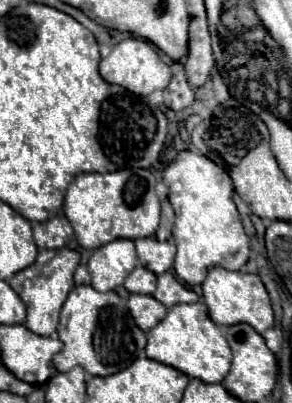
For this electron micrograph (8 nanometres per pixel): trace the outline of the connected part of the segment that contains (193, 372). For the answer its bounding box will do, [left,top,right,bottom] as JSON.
[147,302,231,384]

